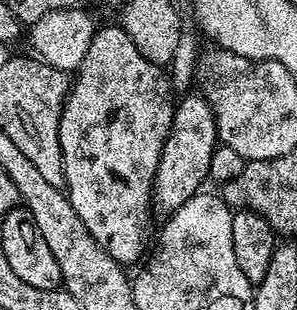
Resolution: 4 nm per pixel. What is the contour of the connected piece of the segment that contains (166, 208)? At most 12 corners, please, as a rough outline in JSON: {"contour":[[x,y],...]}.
{"contour":[[203,94],[179,100],[152,186],[164,217],[209,182],[218,145]]}

